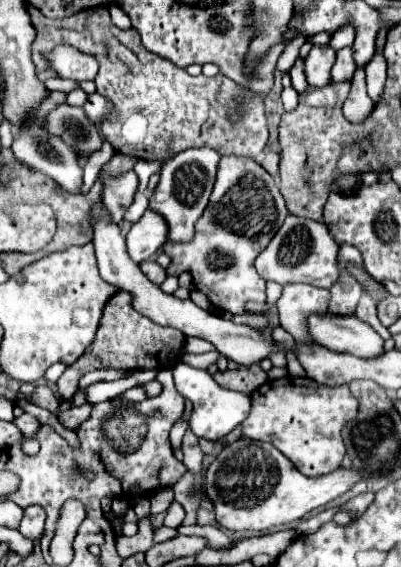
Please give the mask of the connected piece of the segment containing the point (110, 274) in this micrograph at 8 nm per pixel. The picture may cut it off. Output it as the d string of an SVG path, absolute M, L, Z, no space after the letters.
M97 203L93 207L91 223L93 223L93 231L95 231L93 245L95 245L95 251L97 251L101 277L107 283L113 283L117 289L123 289L129 295L133 295L133 309L139 311L141 315L149 317L151 321L155 321L163 327L175 327L183 335L195 335L195 337L201 337L201 339L213 343L219 353L227 355L231 361L235 361L241 367L251 367L255 363L261 363L263 359L269 359L277 351L283 351L283 353L287 351L285 343L273 339L271 335L261 335L259 331L255 331L247 325L235 325L235 323L231 323L223 317L217 317L209 311L203 311L191 299L177 299L175 295L169 295L169 293L161 291L159 285L151 283L143 275L139 265L133 263L133 259L129 259L129 253L125 251L125 239L119 233L119 227L109 221L109 215L107 215L103 203Z

